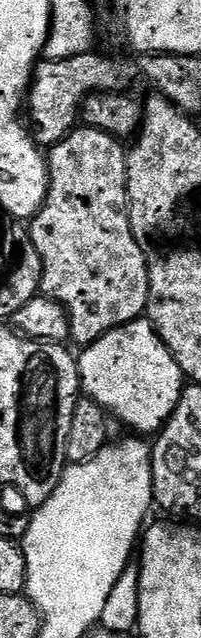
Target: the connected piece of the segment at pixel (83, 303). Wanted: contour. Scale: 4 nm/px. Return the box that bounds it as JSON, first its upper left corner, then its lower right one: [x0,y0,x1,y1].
[30,125,148,347]

